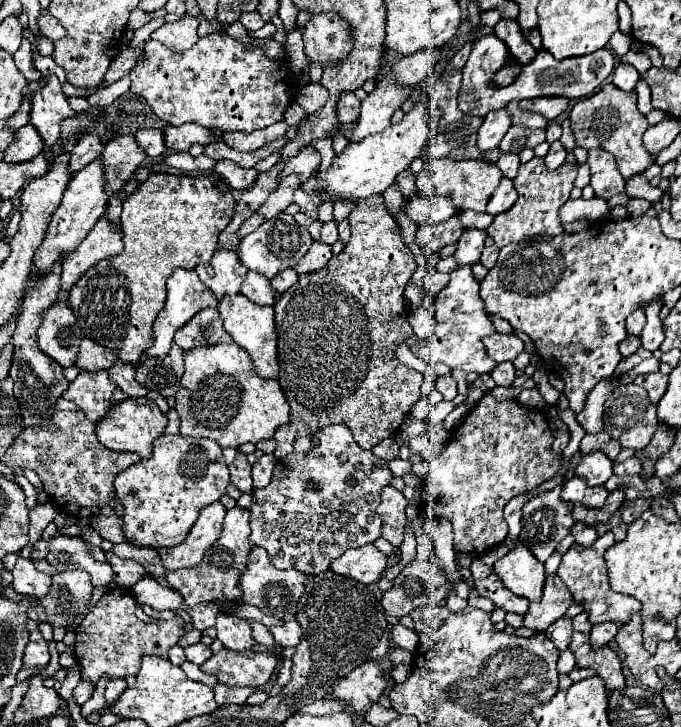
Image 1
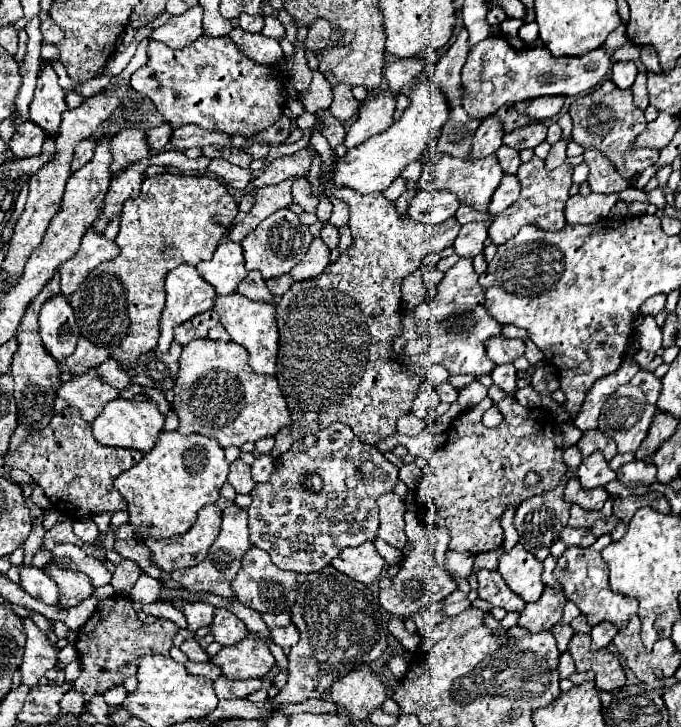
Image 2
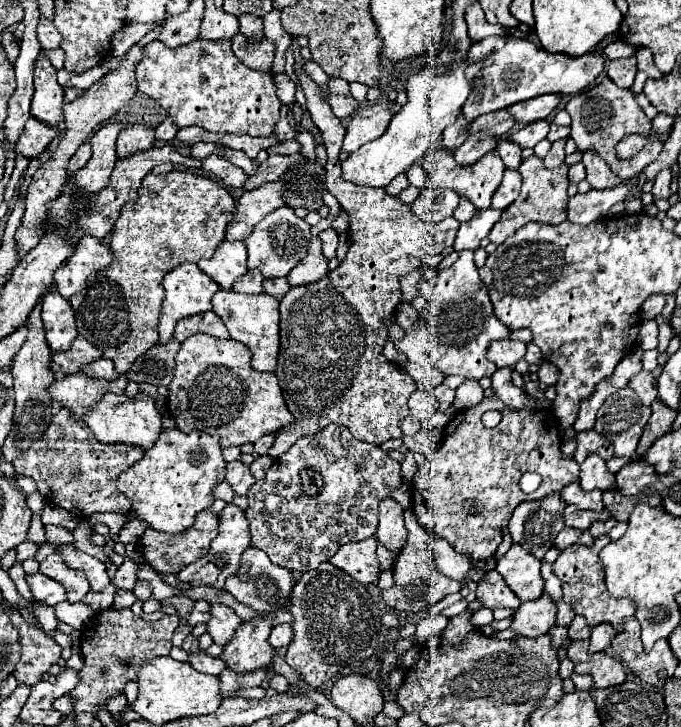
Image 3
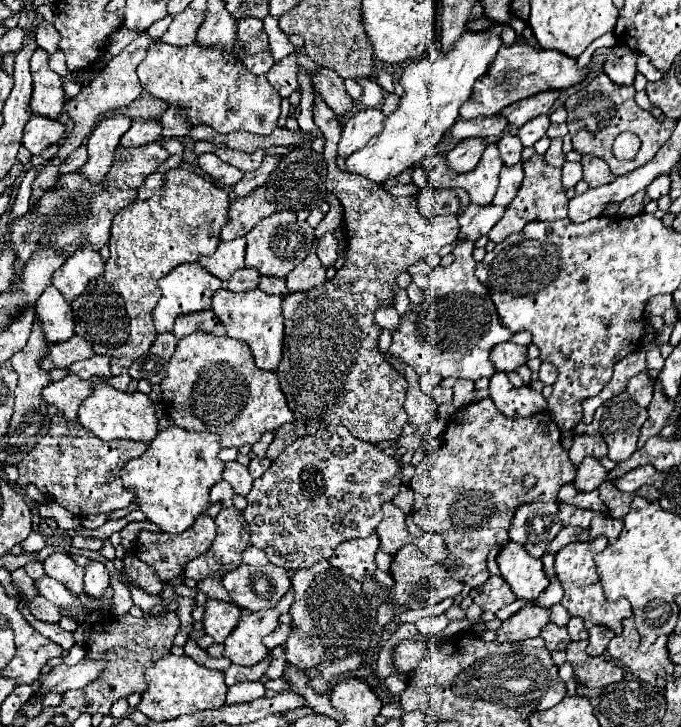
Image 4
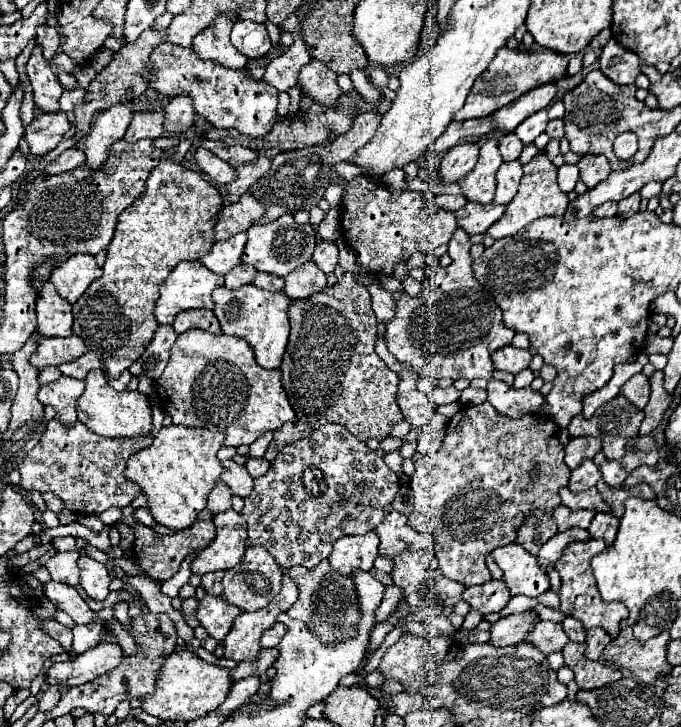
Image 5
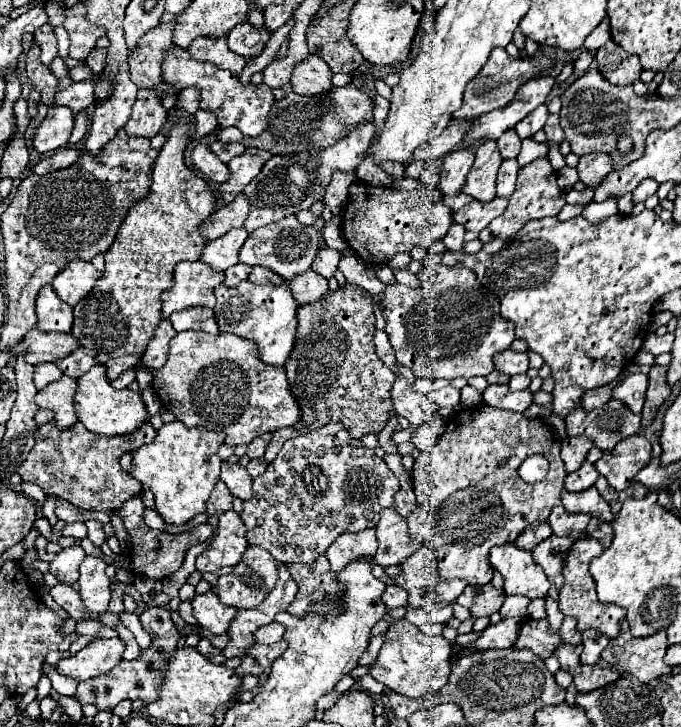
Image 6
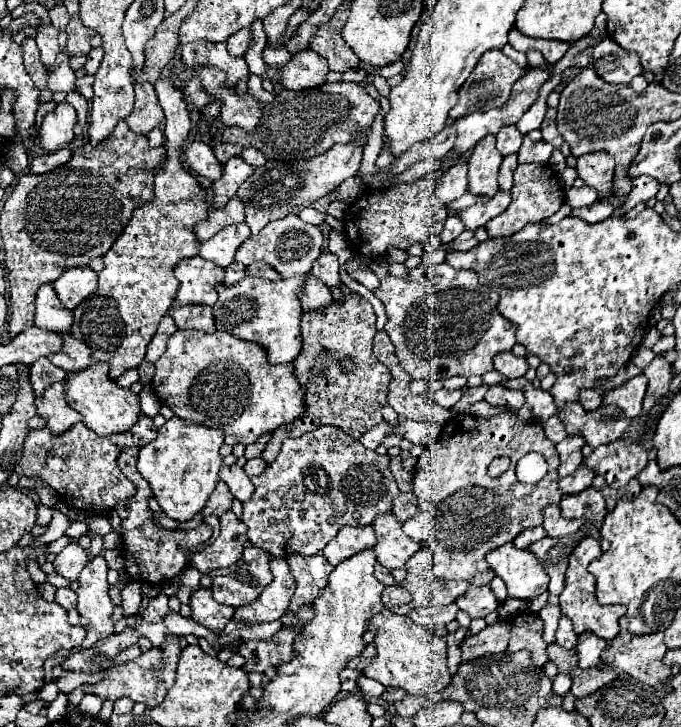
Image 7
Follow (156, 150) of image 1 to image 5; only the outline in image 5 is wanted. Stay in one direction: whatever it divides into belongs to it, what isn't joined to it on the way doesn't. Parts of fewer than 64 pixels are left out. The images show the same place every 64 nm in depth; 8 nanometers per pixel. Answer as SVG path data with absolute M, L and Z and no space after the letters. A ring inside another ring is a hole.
M176 96L164 108L164 128L168 134L184 134L194 124L194 106L190 96Z

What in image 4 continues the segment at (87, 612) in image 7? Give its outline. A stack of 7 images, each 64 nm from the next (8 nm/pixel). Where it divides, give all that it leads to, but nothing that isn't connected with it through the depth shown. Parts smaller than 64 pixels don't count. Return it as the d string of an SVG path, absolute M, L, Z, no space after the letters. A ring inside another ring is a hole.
M72 554L72 560L86 570L86 576L84 576L86 590L84 592L94 596L94 598L100 598L104 594L104 590L108 588L108 570L106 570L106 566L102 562L90 560L90 558L80 556L80 554Z

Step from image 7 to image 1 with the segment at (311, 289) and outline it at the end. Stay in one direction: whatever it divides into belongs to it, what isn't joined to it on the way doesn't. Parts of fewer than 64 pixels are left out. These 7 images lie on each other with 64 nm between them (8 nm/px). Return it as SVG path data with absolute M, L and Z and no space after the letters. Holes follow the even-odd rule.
M314 242L314 244L310 246L310 250L306 252L306 256L300 260L300 264L296 264L296 272L298 272L298 274L316 272L316 270L324 268L330 258L332 258L330 246L324 244L324 242Z

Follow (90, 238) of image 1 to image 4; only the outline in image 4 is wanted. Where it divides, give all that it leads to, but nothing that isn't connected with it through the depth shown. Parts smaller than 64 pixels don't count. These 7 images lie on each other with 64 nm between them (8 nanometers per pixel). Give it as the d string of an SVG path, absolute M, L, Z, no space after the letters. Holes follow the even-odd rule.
M90 244L76 250L62 268L58 268L52 276L52 284L60 290L60 294L72 302L76 296L84 292L90 280L98 278L104 272L106 260L94 250Z

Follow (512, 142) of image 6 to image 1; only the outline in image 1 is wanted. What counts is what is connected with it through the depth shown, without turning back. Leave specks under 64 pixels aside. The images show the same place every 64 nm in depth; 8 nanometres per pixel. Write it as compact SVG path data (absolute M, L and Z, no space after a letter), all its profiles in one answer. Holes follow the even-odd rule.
M502 154L500 160L498 160L498 168L502 170L502 174L504 174L506 178L516 178L518 166L520 166L518 154Z

